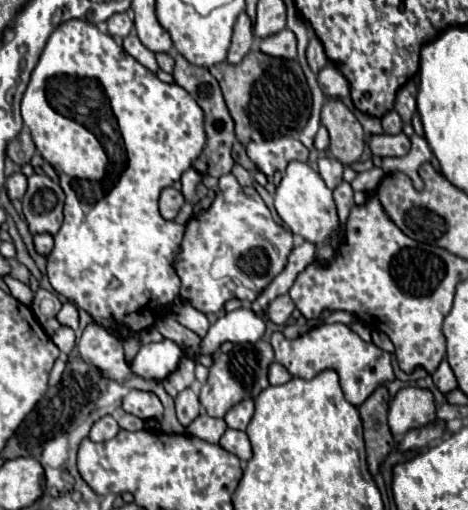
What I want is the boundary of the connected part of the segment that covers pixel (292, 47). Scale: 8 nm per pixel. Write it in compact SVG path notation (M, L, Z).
M283 29L275 35L269 35L261 41L263 53L271 53L273 57L297 57L297 41L291 29Z

